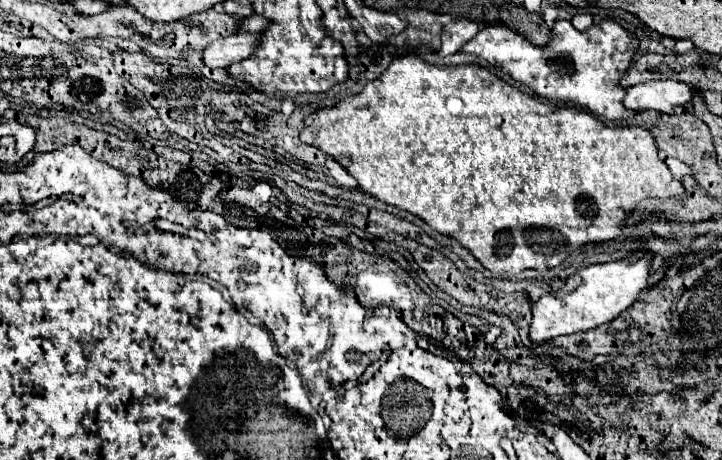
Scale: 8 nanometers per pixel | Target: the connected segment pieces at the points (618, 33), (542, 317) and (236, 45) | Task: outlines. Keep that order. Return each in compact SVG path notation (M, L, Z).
M557 20L545 48L533 46L529 40L505 26L485 26L461 50L477 54L551 102L573 102L585 106L595 116L603 116L605 120L623 120L635 112L625 110L621 104L625 90L617 82L631 66L637 48L637 38L613 20L593 24L585 32L575 30L569 20Z
M637 252L619 262L593 264L579 270L565 282L565 286L557 294L545 294L531 306L533 314L529 326L531 342L543 344L563 334L585 332L611 322L625 308L629 308L637 300L637 296L645 290L649 268L651 268L651 256Z
M237 34L221 38L205 46L201 60L209 68L227 68L229 64L249 56L249 52L253 52L253 44L257 44L255 34Z

